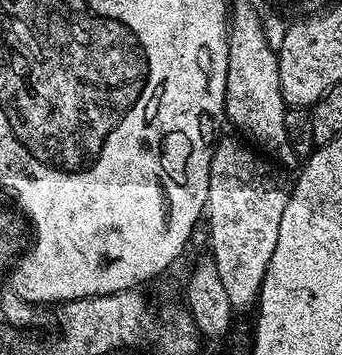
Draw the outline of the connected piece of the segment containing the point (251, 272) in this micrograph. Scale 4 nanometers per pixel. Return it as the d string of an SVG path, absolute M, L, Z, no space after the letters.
M239 138L223 139L213 146L210 161L206 208L208 235L212 238L210 258L217 265L219 280L230 297L233 309L251 308L260 298L260 286L266 277L270 257L274 257L274 245L278 245L280 240L278 225L282 225L290 187L287 182L284 184L283 177L279 175L281 172L251 146L245 145Z

